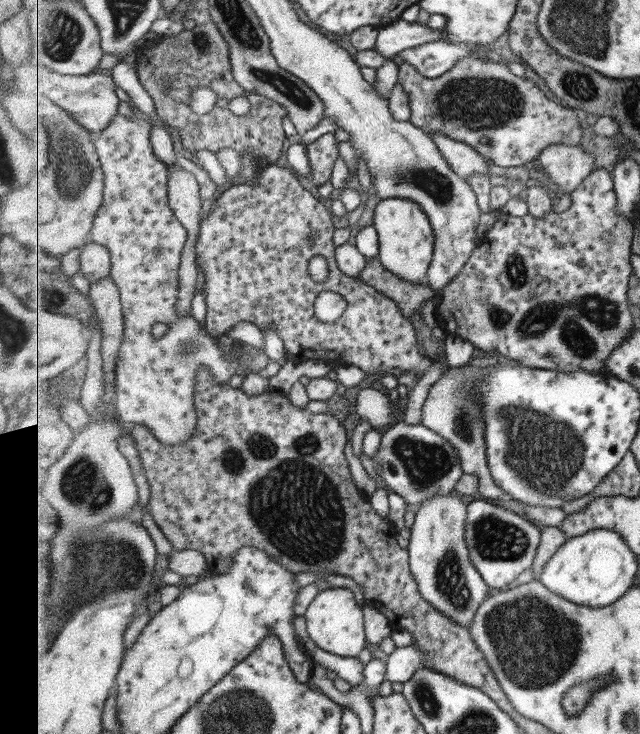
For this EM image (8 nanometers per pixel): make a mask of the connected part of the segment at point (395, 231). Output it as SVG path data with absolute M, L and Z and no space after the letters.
M406 198L382 199L374 208L372 222L379 233L379 257L387 270L414 285L427 282L434 257L435 235L434 226L423 207Z

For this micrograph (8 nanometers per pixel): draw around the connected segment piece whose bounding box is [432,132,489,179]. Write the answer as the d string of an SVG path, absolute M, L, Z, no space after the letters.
M440 132L433 133L432 137L438 143L451 168L461 178L468 179L477 174L489 176L487 158L477 152L474 147Z

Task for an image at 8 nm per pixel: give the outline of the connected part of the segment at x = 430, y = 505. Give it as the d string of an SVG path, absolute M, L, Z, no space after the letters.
M455 491L428 498L415 515L407 550L410 553L410 572L419 585L422 597L463 628L471 629L479 607L490 596L490 587L470 557L467 515L468 504Z

